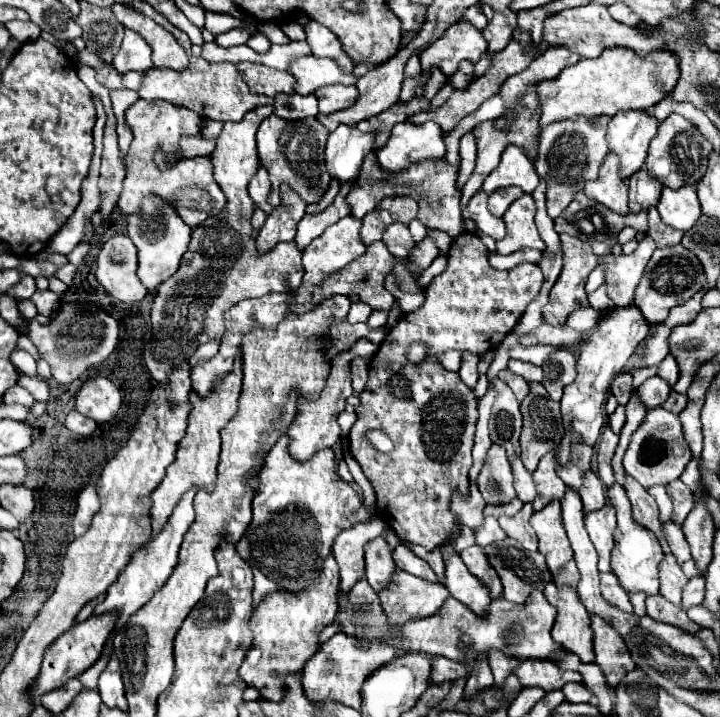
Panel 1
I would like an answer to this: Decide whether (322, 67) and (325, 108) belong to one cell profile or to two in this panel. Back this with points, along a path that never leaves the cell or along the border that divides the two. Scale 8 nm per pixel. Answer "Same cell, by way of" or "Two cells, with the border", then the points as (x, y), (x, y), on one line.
Two cells, with the border (314, 93), (316, 93), (320, 88), (323, 88), (324, 86), (331, 86), (334, 84), (343, 84), (344, 86), (356, 86)

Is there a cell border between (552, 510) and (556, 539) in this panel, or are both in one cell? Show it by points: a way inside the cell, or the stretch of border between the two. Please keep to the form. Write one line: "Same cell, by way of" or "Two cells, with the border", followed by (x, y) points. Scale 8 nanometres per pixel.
Same cell, by way of (548, 525)

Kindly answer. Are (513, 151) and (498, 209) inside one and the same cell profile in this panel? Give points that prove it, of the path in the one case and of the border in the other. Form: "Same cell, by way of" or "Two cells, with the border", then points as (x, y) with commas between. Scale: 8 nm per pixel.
Two cells, with the border (487, 195), (494, 193), (494, 190), (506, 189), (510, 186), (519, 187), (519, 189), (523, 190), (523, 193)

